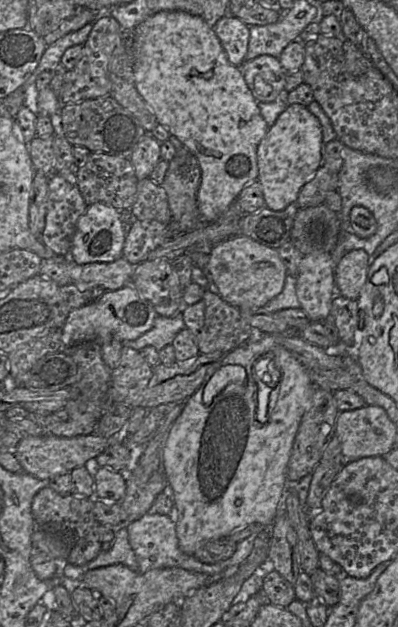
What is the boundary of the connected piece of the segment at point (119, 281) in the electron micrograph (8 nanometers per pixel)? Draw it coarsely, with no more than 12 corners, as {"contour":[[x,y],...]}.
{"contour":[[69,258],[71,283],[84,292],[95,286],[114,291],[129,284],[134,265],[79,265]]}

